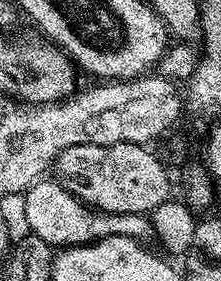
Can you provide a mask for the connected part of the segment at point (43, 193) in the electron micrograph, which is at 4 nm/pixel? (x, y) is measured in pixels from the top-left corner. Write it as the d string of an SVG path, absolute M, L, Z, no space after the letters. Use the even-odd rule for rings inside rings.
M46 177L38 180L24 193L23 206L29 232L58 249L73 245L86 245L108 236L128 236L141 243L153 238L151 220L143 213L101 213L94 212L59 180Z

